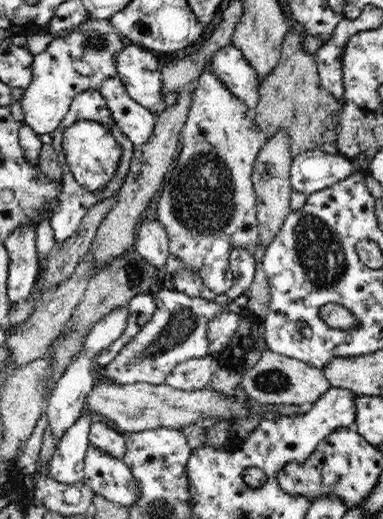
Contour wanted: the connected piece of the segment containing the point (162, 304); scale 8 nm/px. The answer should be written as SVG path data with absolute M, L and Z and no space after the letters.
M162 289L152 294L155 310L149 324L143 325L139 334L135 334L135 340L131 340L113 362L103 366L99 370L99 382L105 380L119 385L148 383L155 386L166 384L167 375L187 360L202 358L203 356L217 356L211 354L207 343L207 324L221 311L243 313L247 310L250 293L249 290L231 300L229 304L217 304L212 300L192 297L177 289Z

